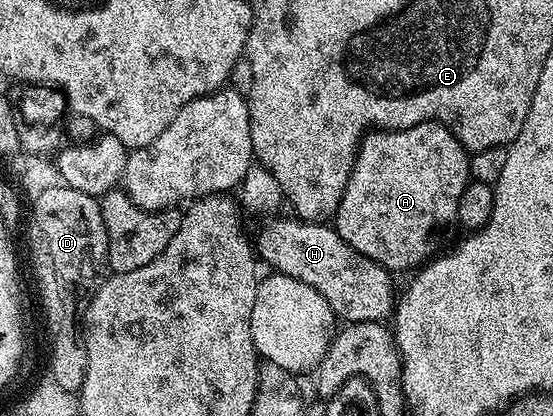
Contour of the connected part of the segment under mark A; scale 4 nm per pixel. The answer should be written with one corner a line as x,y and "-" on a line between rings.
421,122
412,128
404,128
403,130
380,130
374,128
363,134
362,140
358,144
358,155
354,158
354,167
348,176
348,184
344,188
344,196
340,200
338,210
333,216
332,225
340,237
353,250
368,256
372,261
386,267
387,270
391,272
397,272
397,270
410,270
409,272
414,272
425,266
431,258
435,257
443,249
442,241
445,240
446,233
452,228
455,229
458,221
460,196
464,192
464,188
471,181
470,154
466,147
463,146
462,141
448,127
442,125
441,122

